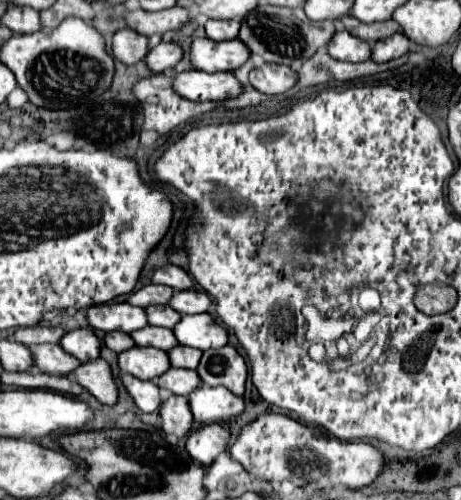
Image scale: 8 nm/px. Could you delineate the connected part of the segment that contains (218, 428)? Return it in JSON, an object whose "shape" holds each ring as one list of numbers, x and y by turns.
{"shape":[[213,422,199,430,193,430,187,436,187,452,195,462,203,466,211,466,215,458,227,450,229,438,231,438,229,430,223,424]]}

